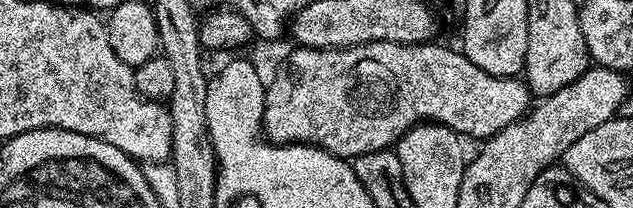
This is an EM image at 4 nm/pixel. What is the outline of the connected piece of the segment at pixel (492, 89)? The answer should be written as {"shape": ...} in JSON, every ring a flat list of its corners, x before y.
{"shape":[[466,57,463,60,450,60,450,66,454,66,452,82,432,82,432,88,426,94,428,120,448,126,460,136,469,134,472,138,487,140,529,113,530,90,519,77,499,78,478,68]]}

